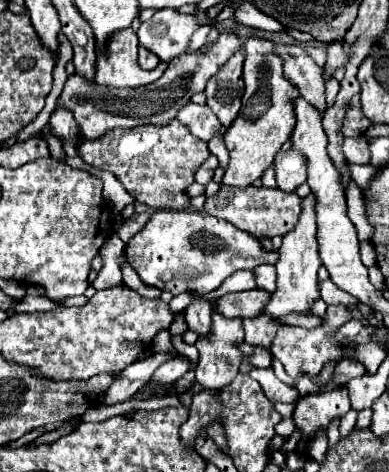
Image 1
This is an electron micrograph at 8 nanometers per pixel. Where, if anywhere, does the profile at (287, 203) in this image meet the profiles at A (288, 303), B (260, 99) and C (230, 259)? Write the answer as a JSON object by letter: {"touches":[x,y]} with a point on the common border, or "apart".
{"A":{"touches":[298,219]},"B":{"touches":[238,186]},"C":{"touches":[233,224]}}

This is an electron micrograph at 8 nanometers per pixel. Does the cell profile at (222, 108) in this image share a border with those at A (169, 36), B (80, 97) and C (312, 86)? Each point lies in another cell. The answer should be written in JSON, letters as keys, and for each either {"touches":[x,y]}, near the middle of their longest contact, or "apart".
{"A":"apart","B":{"touches":[220,68]},"C":"apart"}

